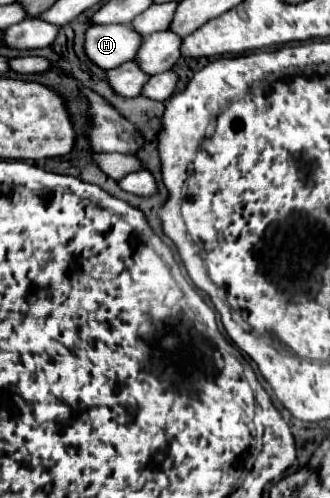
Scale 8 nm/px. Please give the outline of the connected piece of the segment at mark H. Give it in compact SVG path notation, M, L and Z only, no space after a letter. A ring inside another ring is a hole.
M93 25L85 31L83 51L95 67L115 69L135 57L141 41L129 25Z

